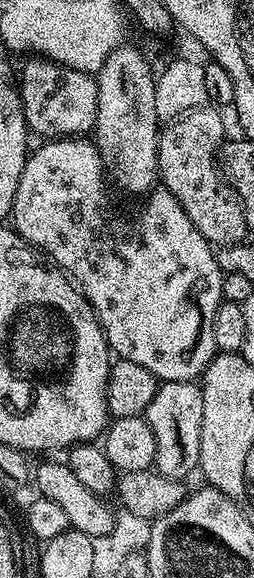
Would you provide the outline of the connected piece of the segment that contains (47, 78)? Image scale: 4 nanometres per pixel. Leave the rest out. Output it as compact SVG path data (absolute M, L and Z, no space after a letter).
M27 58L17 87L28 128L48 138L83 138L95 127L97 114L96 77L90 72L73 70L52 60Z

